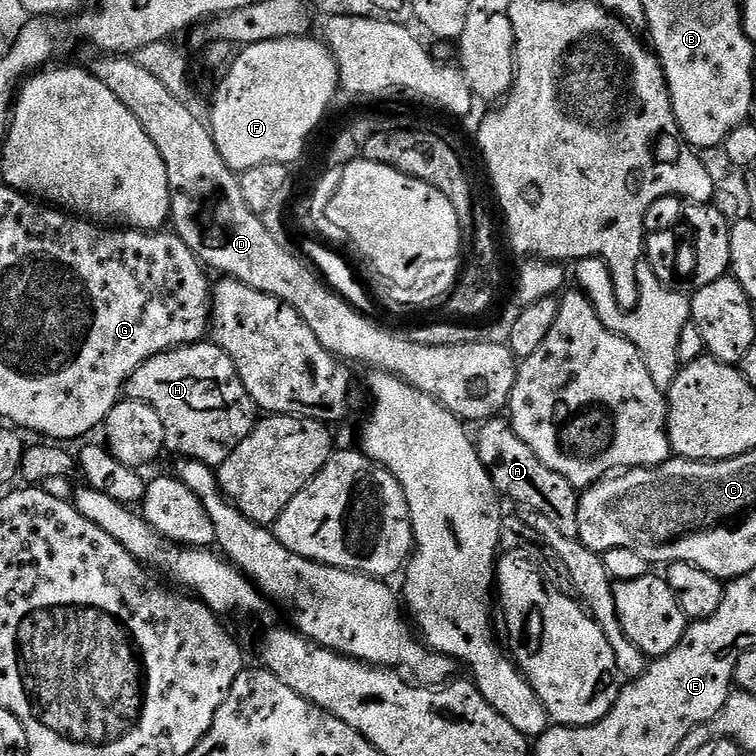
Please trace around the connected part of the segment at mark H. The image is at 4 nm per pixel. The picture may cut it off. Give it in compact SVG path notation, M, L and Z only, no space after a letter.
M215 342L185 344L150 358L145 364L138 366L136 373L130 377L126 392L131 399L146 402L154 406L154 410L158 410L162 426L166 426L168 431L167 447L171 451L173 448L177 457L203 460L205 464L215 465L227 456L233 446L248 437L252 432L252 425L258 419L250 394L246 394L246 386L234 362Z

